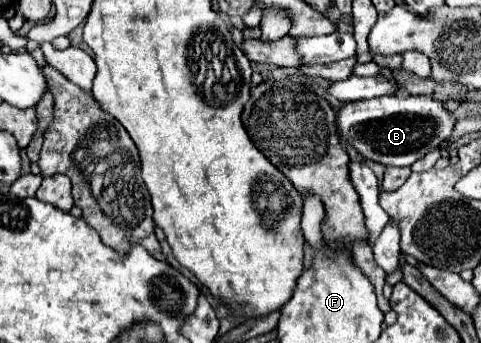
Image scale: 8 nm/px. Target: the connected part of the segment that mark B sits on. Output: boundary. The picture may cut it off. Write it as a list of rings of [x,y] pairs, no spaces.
[[[405,89],[391,97],[345,103],[339,111],[337,125],[343,141],[349,141],[365,159],[387,167],[409,167],[429,151],[441,149],[451,139],[455,117],[445,103],[429,95],[409,95]]]

